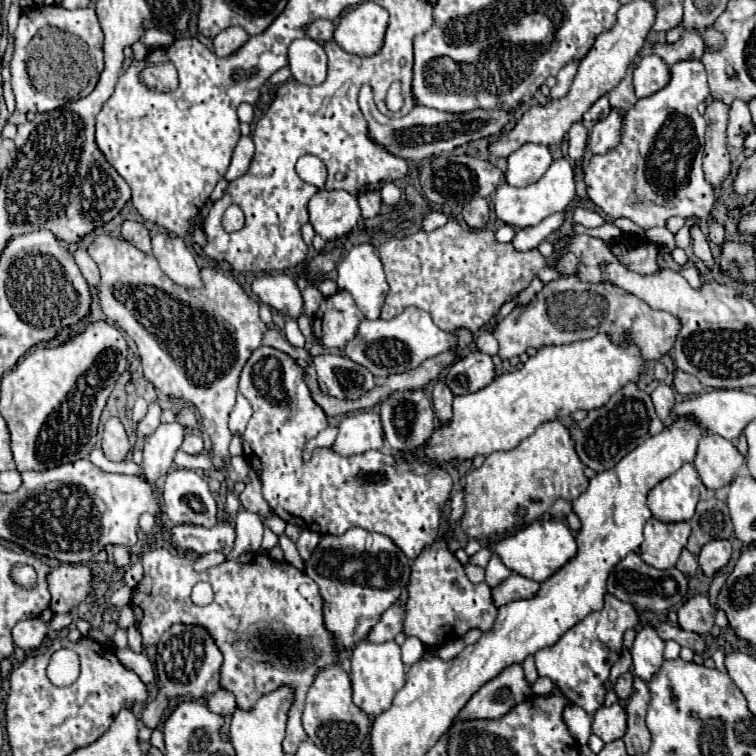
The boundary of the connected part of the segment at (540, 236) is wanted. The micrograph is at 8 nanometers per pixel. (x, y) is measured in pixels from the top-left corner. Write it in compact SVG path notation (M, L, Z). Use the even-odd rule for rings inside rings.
M554 213L550 217L546 217L542 223L538 223L536 227L526 227L526 229L518 229L514 239L512 239L512 245L514 249L518 251L528 251L528 249L534 249L538 247L552 231L556 231L564 221L564 215L562 213Z

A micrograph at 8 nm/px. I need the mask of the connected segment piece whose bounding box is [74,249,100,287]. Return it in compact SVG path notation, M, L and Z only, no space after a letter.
M76 249L76 251L74 251L74 257L76 257L76 263L78 263L82 275L86 277L88 285L94 287L94 285L98 283L98 279L100 279L100 273L98 273L96 263L88 257L88 251L86 251L86 249Z

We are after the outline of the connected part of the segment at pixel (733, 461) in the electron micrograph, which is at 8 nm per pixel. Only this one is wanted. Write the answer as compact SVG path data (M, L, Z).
M704 435L698 443L698 453L692 461L698 477L708 489L720 489L728 485L738 469L742 467L744 457L736 451L736 447L720 437L720 435Z

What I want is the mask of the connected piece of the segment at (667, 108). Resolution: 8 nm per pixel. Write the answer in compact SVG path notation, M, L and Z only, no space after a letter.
M690 59L690 61L678 61L670 67L670 81L666 87L662 87L660 91L652 93L650 97L642 97L638 99L638 103L626 113L624 121L622 121L622 137L620 137L620 143L618 147L610 149L610 153L604 153L600 157L592 157L590 163L586 165L586 171L584 171L584 183L586 183L586 191L588 191L588 197L596 203L596 207L600 207L608 217L616 219L616 217L628 217L632 219L636 225L640 225L642 229L648 229L648 227L656 227L656 225L664 225L668 217L672 215L680 215L684 219L688 219L690 215L694 217L708 217L710 215L710 209L714 205L714 187L706 181L706 175L702 173L702 159L704 159L704 149L702 149L702 141L704 141L704 131L706 131L706 121L704 117L696 111L698 103L702 103L706 97L708 97L710 89L708 89L708 79L706 79L706 67L702 65L700 59Z

